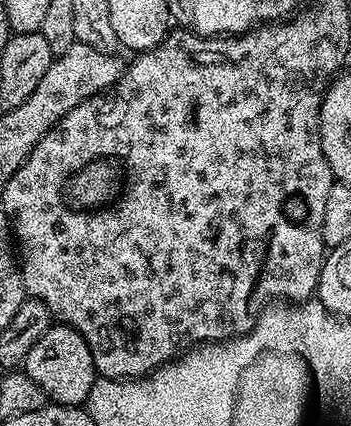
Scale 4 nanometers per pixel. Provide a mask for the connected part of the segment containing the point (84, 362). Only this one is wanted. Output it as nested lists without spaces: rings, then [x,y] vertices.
[[[56,322],[45,333],[41,333],[37,345],[29,349],[29,357],[25,357],[22,370],[26,371],[29,377],[33,377],[37,385],[41,385],[41,389],[52,404],[60,407],[78,407],[86,404],[97,378],[93,353],[89,353],[85,337],[81,337],[77,329],[60,322]]]

